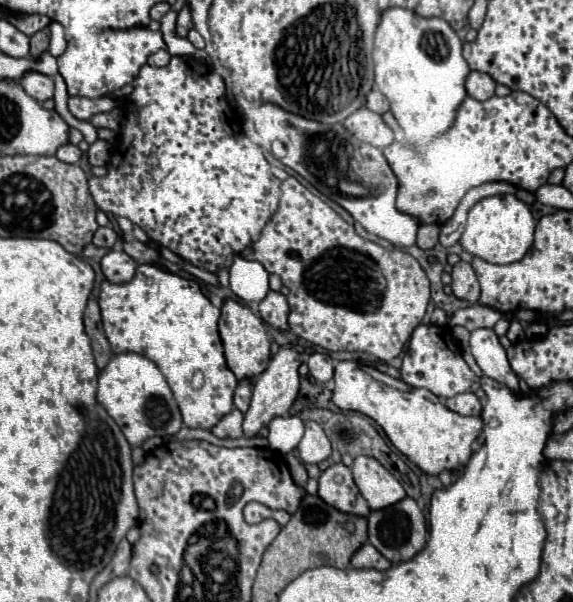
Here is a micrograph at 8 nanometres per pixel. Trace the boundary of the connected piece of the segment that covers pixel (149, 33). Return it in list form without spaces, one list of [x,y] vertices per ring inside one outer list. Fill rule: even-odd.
[[[142,26],[126,30],[102,30],[82,38],[72,38],[62,56],[58,56],[58,70],[66,82],[70,96],[102,98],[110,96],[138,76],[140,68],[146,64],[148,56],[156,50],[166,48],[160,30],[148,30]],[[62,62],[62,66],[60,66]]]

